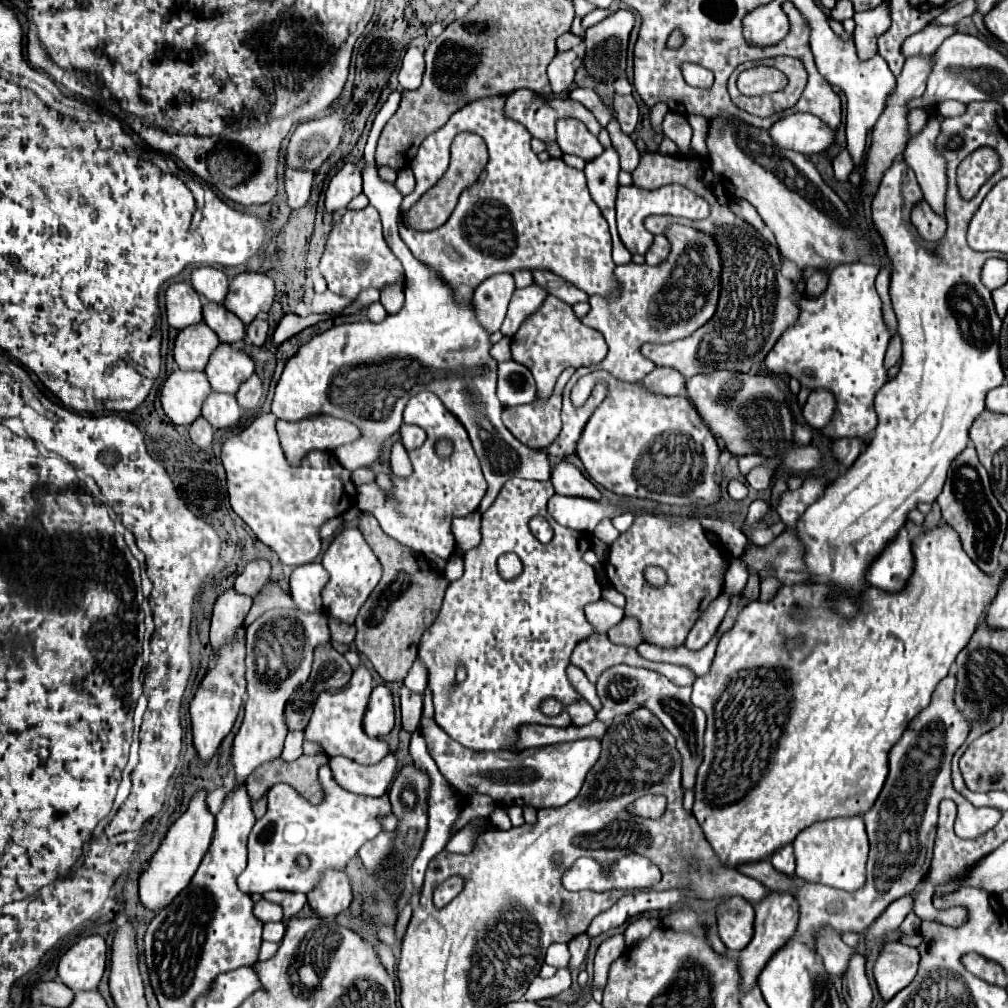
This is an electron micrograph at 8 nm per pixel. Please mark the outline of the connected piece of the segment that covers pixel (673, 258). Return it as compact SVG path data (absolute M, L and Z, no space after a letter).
M683 225L669 227L667 239L671 241L671 255L665 263L657 267L637 265L637 263L617 265L613 271L619 283L617 293L611 297L601 297L601 295L589 297L591 311L581 319L583 325L597 329L609 345L607 357L599 365L595 365L595 369L605 369L619 381L641 381L647 373L655 369L655 363L641 355L643 343L665 343L665 341L677 341L689 337L695 329L699 329L713 317L713 311L717 307L719 269L721 269L717 245L713 245L713 241L707 235L701 235L699 231L693 231L691 227L683 227Z

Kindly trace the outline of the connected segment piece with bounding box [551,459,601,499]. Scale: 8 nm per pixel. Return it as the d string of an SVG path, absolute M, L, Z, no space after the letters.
M561 461L551 471L551 483L559 495L577 495L589 499L601 499L599 489L569 461Z

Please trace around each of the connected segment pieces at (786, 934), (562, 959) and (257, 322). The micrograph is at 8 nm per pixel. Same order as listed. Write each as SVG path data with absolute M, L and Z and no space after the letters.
M769 893L769 899L765 903L755 905L755 935L751 943L739 953L739 973L741 973L741 989L749 991L757 985L759 973L765 969L769 959L787 945L791 937L795 937L797 929L797 903L793 903L793 895L773 895Z
M553 943L547 949L547 965L555 965L555 967L567 967L569 963L569 949L567 943Z
M253 319L251 325L247 325L247 337L253 345L263 345L267 339L267 321L265 319Z

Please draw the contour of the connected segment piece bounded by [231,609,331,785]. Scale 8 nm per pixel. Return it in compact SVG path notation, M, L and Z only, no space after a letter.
M271 609L265 611L259 619L255 619L247 627L247 701L245 701L245 717L239 733L233 741L231 751L231 763L235 769L235 783L245 785L247 777L263 763L275 761L281 755L281 747L287 735L287 723L285 723L285 703L291 697L291 693L303 685L309 679L311 663L313 663L313 651L317 645L325 645L331 641L327 617L323 613L303 613L299 609Z

